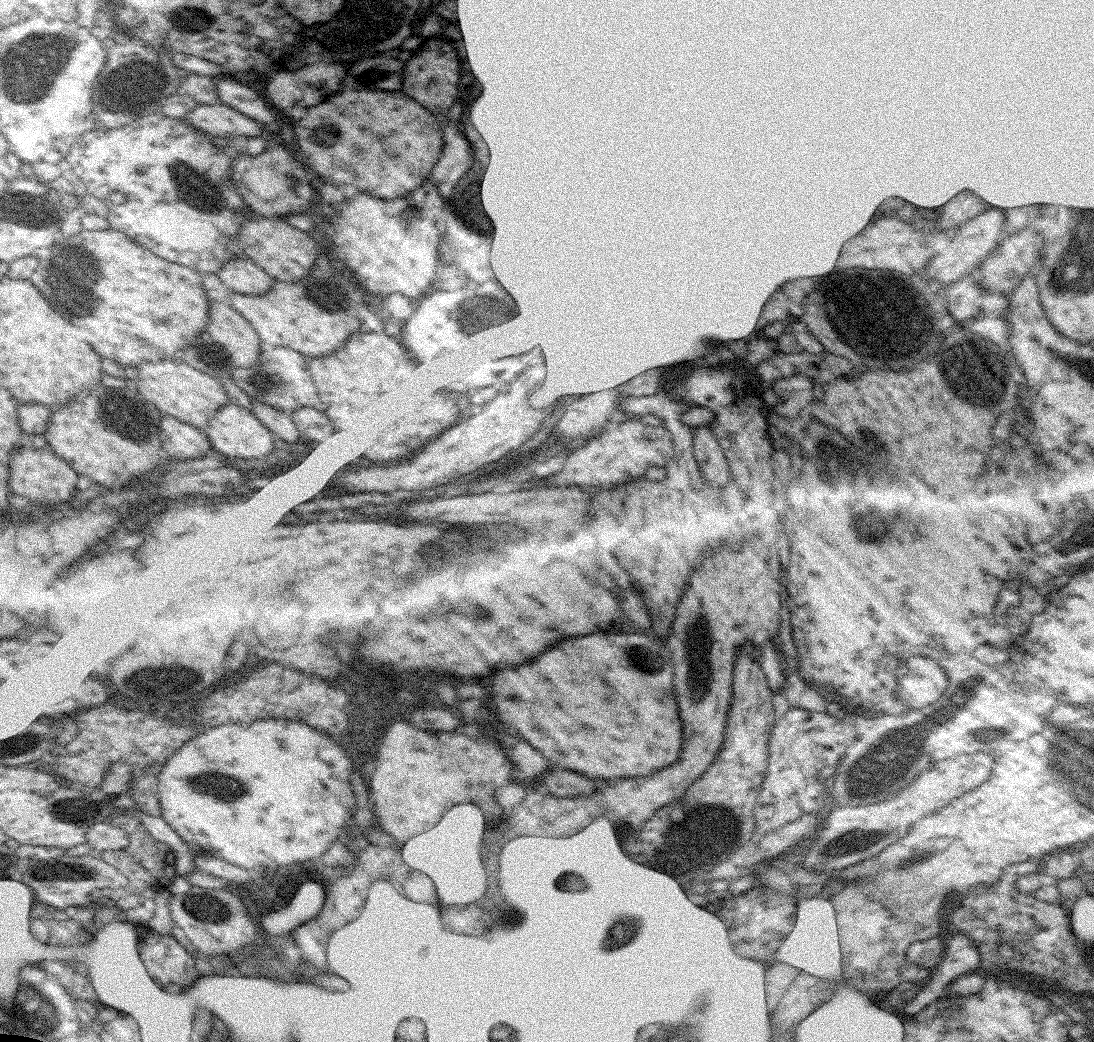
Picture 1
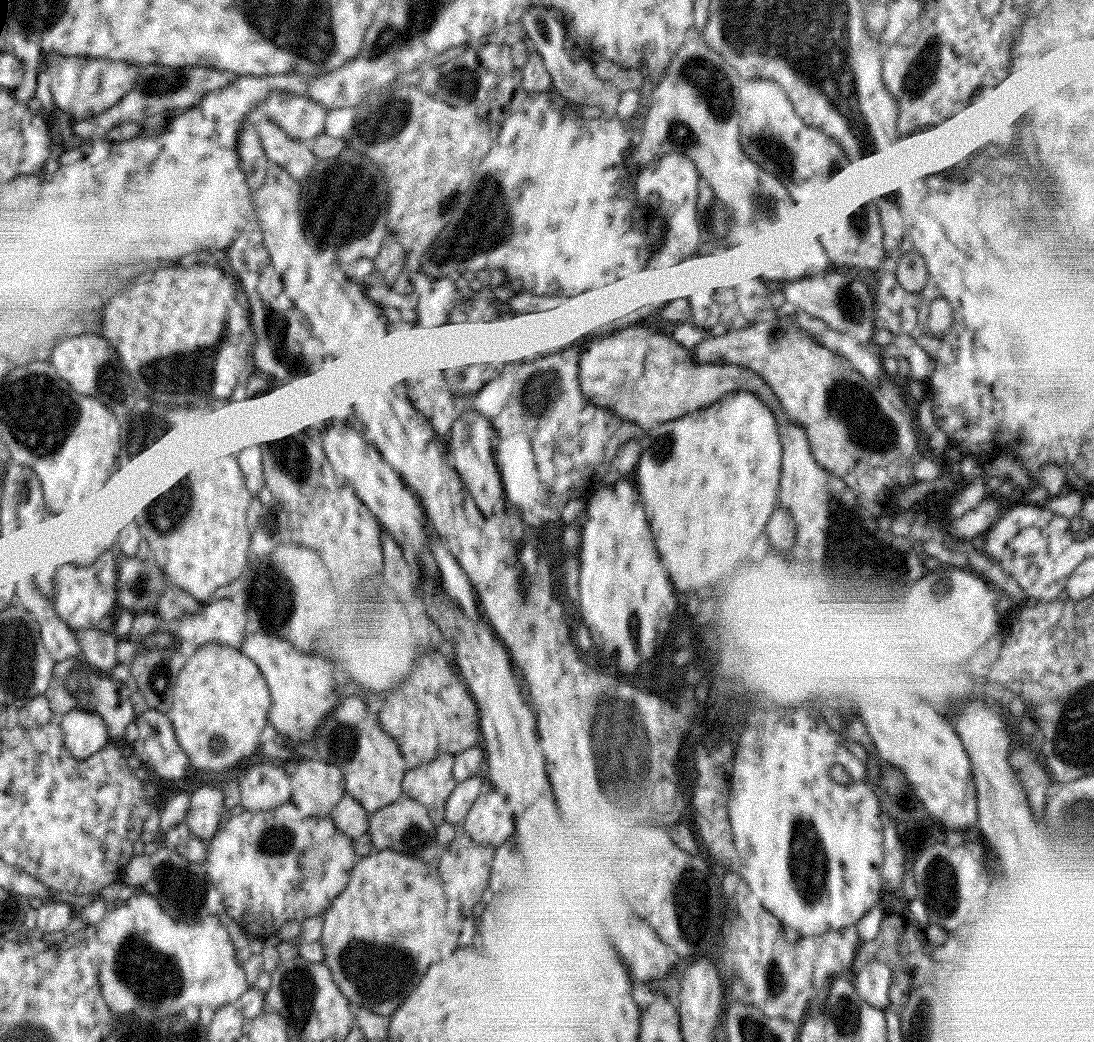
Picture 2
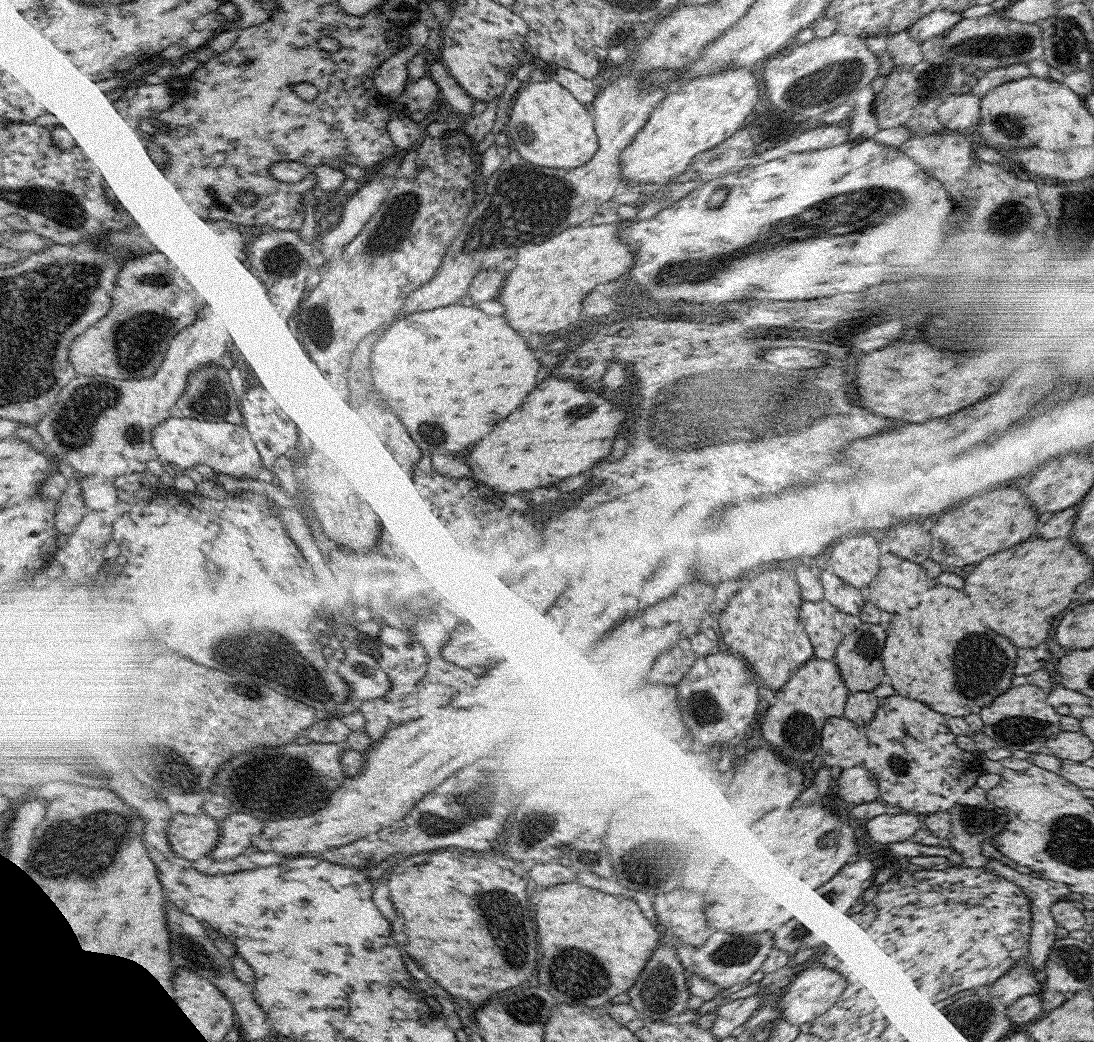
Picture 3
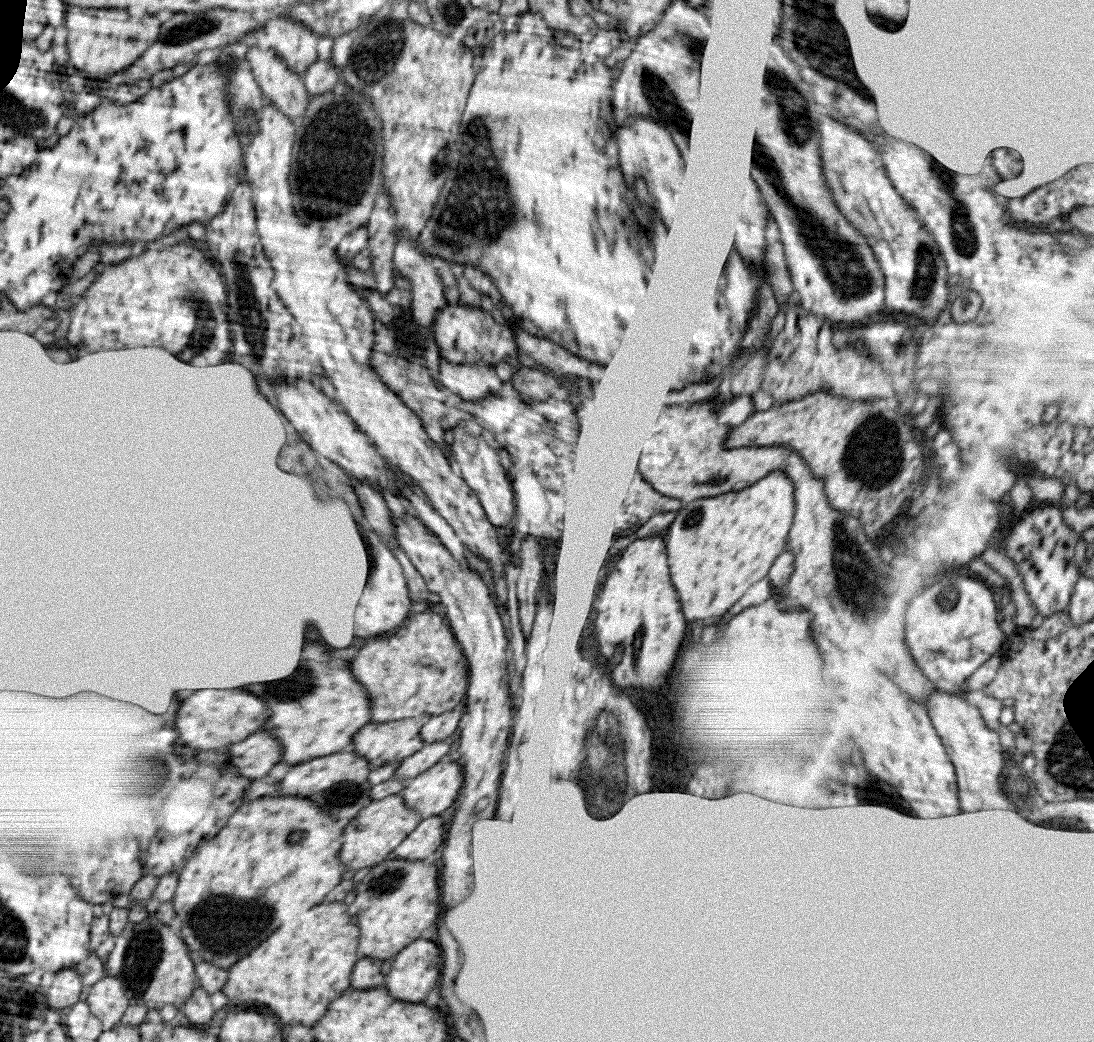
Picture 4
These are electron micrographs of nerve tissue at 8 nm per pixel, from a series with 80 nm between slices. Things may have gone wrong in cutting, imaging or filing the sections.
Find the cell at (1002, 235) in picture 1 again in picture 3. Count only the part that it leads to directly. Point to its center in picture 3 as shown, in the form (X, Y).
(193, 836)

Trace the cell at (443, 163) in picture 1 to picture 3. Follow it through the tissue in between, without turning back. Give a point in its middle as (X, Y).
(683, 913)

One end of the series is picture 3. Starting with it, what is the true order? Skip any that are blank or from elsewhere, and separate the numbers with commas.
3, 2, 4, 1

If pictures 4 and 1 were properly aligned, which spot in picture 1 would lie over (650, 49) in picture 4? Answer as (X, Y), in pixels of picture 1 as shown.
(1003, 681)

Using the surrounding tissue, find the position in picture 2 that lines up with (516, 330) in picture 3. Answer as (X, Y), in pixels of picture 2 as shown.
(732, 565)

